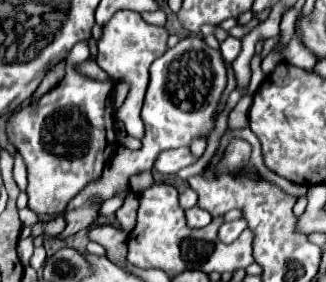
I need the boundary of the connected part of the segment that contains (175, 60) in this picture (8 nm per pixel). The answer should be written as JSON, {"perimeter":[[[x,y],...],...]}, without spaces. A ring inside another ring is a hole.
{"perimeter":[[[188,37],[184,41],[180,41],[176,47],[168,49],[160,59],[156,59],[150,67],[150,83],[148,83],[148,91],[146,91],[146,99],[144,99],[144,107],[142,107],[142,119],[146,125],[146,135],[142,139],[142,149],[140,151],[130,151],[126,147],[119,146],[114,155],[110,157],[110,161],[104,167],[104,173],[100,179],[96,179],[96,183],[90,183],[80,195],[76,195],[76,199],[72,199],[72,203],[68,205],[68,209],[72,207],[80,207],[80,203],[88,203],[88,201],[106,201],[110,199],[114,193],[122,191],[128,185],[130,175],[144,171],[144,169],[152,169],[152,165],[162,151],[166,149],[175,149],[177,146],[189,146],[192,139],[196,139],[198,135],[210,135],[212,127],[214,127],[214,111],[218,107],[220,95],[226,87],[226,67],[222,61],[222,55],[216,49],[210,49],[200,37]]]}

